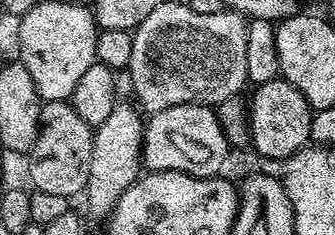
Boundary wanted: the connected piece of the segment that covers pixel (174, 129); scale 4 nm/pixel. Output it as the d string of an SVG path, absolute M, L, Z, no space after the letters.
M205 103L172 105L172 109L155 111L145 120L141 160L147 172L174 170L194 178L221 176L226 154L231 151L224 129L220 129L217 110Z

